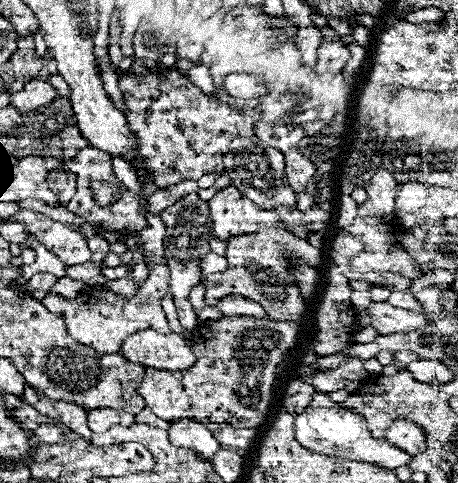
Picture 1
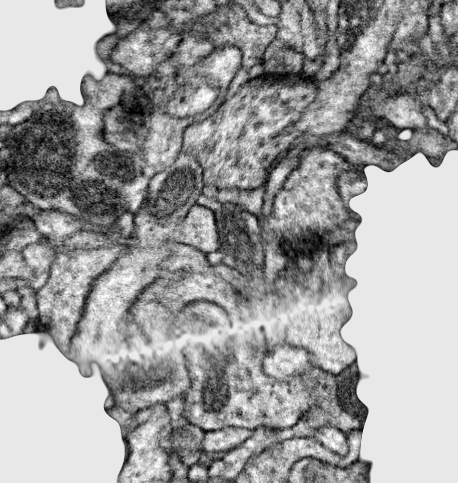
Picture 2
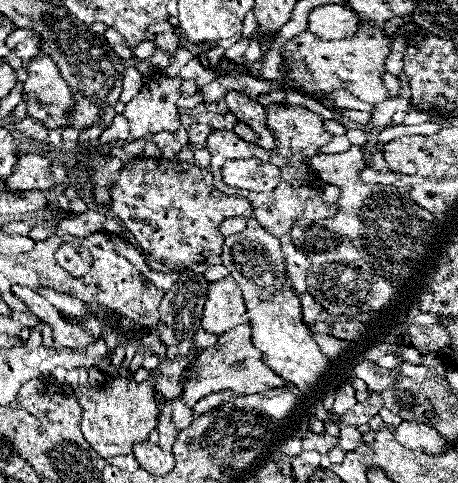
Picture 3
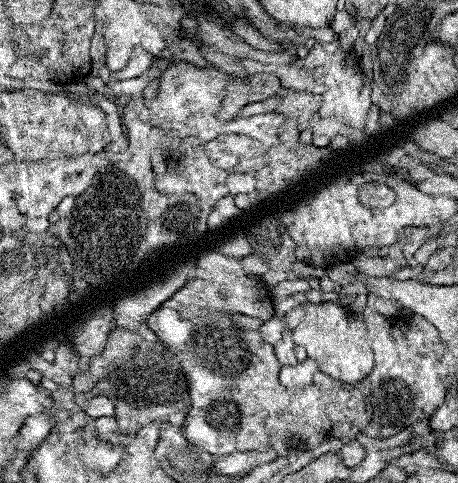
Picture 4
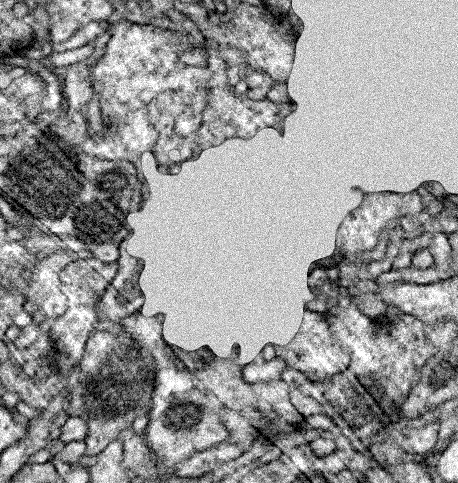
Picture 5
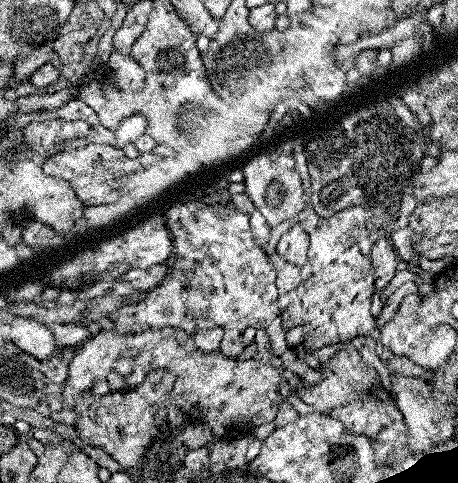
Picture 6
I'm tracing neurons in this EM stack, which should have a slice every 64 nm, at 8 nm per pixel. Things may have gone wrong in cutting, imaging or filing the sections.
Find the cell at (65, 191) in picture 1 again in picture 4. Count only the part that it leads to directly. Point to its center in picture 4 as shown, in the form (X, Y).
(374, 196)

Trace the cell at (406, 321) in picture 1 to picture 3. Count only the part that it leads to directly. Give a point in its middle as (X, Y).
(378, 380)

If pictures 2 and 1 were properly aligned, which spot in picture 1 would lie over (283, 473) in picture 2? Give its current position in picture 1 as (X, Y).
(165, 464)

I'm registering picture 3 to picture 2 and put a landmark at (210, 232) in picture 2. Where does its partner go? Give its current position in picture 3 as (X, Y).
(213, 308)

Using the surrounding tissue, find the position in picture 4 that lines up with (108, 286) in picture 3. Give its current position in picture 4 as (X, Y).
(343, 222)

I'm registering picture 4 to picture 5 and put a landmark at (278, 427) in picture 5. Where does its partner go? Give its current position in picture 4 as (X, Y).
(308, 432)

